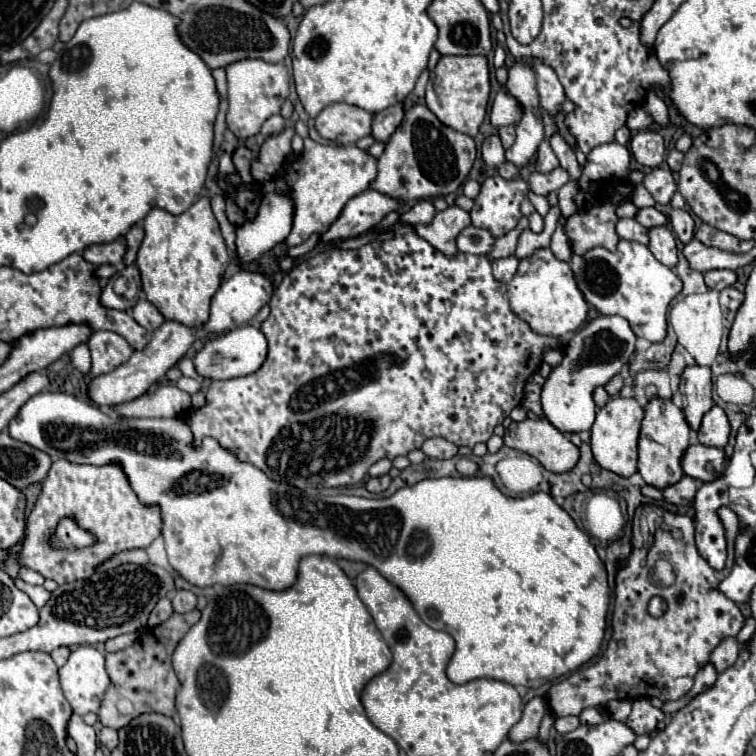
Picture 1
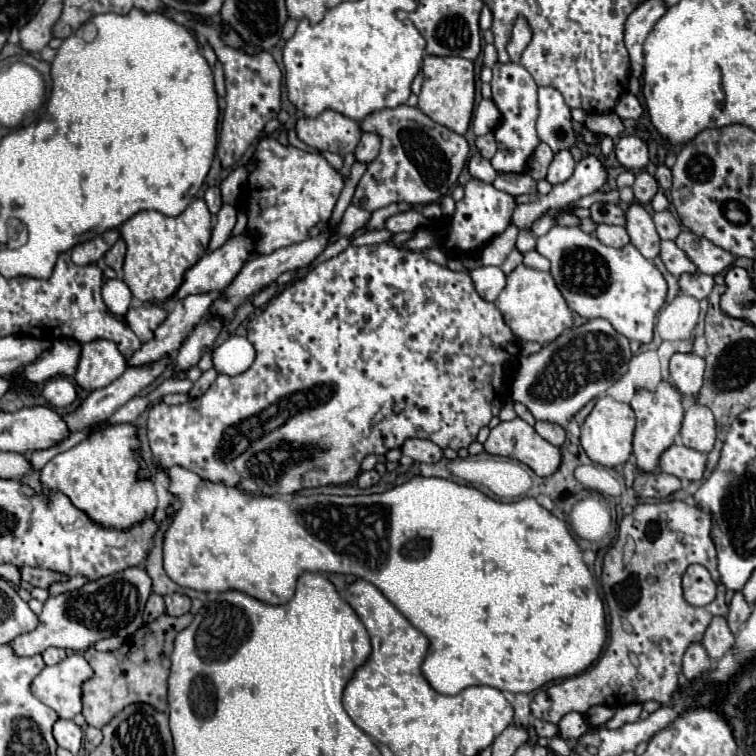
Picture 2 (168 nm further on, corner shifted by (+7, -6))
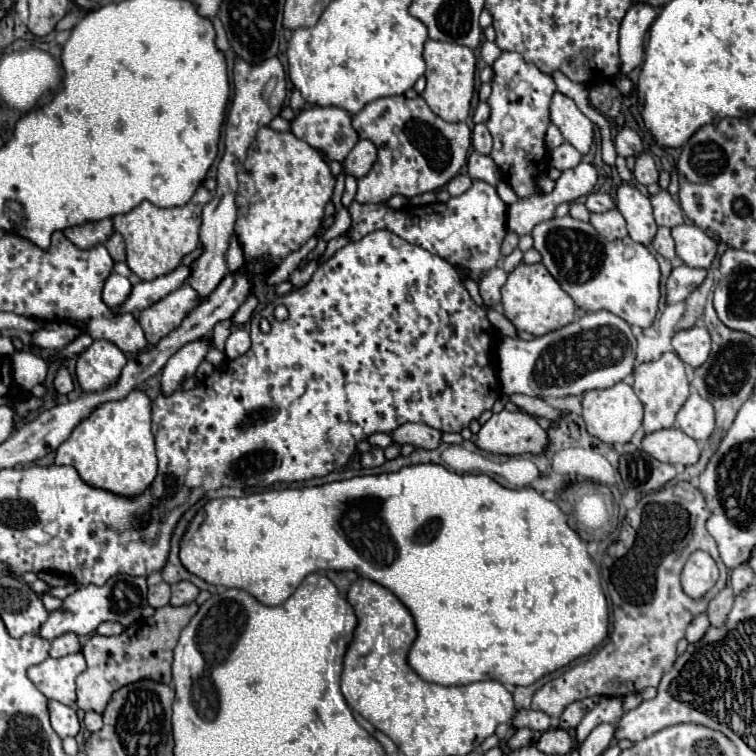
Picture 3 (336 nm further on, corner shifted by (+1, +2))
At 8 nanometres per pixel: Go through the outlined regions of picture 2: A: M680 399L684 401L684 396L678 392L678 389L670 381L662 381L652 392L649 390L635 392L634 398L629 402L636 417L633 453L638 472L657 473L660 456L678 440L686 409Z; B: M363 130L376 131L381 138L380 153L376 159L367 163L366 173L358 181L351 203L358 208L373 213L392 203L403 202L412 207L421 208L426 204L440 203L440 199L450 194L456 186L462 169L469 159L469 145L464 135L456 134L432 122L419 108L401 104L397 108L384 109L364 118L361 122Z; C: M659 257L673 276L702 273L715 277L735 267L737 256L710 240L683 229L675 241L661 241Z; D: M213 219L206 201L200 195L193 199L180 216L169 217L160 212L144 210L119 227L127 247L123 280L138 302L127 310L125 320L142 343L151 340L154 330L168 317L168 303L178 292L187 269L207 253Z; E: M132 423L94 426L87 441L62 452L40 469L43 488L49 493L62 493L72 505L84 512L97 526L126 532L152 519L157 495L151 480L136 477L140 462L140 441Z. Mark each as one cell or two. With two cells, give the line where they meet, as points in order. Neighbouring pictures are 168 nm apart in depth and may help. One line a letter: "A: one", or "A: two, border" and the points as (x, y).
A: one
B: one
C: two, border (675, 241), (687, 257), (699, 272)
D: two, border (137, 303), (155, 303), (167, 306)
E: one

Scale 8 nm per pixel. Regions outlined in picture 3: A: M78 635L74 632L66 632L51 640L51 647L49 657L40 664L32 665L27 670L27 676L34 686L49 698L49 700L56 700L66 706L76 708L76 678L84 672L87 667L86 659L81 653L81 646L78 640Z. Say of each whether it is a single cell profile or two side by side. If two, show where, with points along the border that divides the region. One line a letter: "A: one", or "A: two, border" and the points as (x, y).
A: two, border (80, 652), (68, 653), (61, 657), (49, 657)

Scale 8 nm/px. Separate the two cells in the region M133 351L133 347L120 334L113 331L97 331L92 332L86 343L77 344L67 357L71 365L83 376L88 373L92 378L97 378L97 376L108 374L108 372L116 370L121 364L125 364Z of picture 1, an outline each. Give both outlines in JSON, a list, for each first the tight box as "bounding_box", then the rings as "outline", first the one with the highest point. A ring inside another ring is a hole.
[{"bounding_box":[86,331,134,378],"outline":[[[113,331],[92,332],[86,343],[92,360],[88,374],[92,378],[116,370],[134,351],[123,336]]]},{"bounding_box":[67,343,92,376],"outline":[[[87,343],[77,344],[77,346],[68,353],[67,357],[71,365],[74,366],[79,373],[82,373],[83,376],[90,372],[92,360]]]}]

